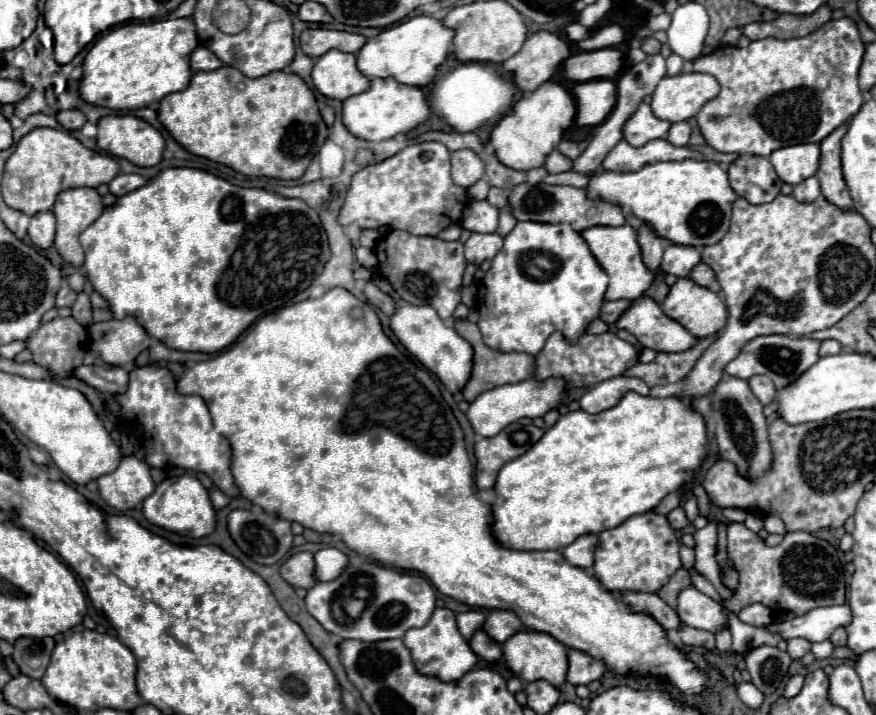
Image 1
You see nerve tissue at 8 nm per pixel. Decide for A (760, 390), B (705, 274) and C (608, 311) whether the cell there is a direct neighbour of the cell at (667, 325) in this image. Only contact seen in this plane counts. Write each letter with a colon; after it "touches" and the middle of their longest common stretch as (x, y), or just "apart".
A: apart
B: apart
C: touches (623, 312)

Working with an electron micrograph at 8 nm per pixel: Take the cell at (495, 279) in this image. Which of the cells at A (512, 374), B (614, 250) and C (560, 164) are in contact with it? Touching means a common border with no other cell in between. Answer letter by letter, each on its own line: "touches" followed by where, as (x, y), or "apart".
A: touches (496, 349)
B: touches (597, 263)
C: apart

